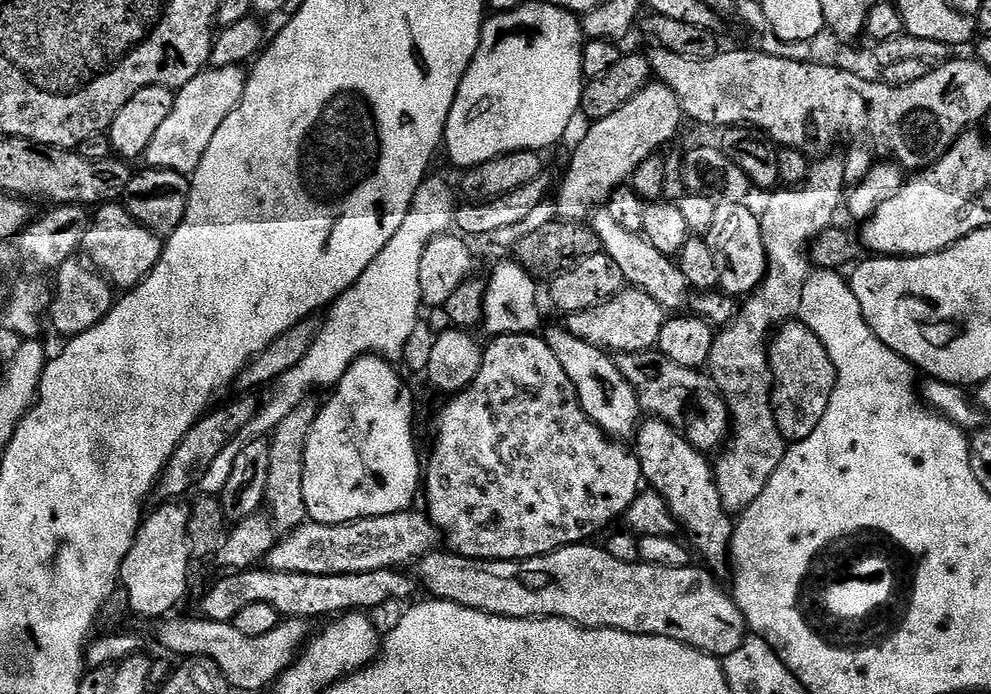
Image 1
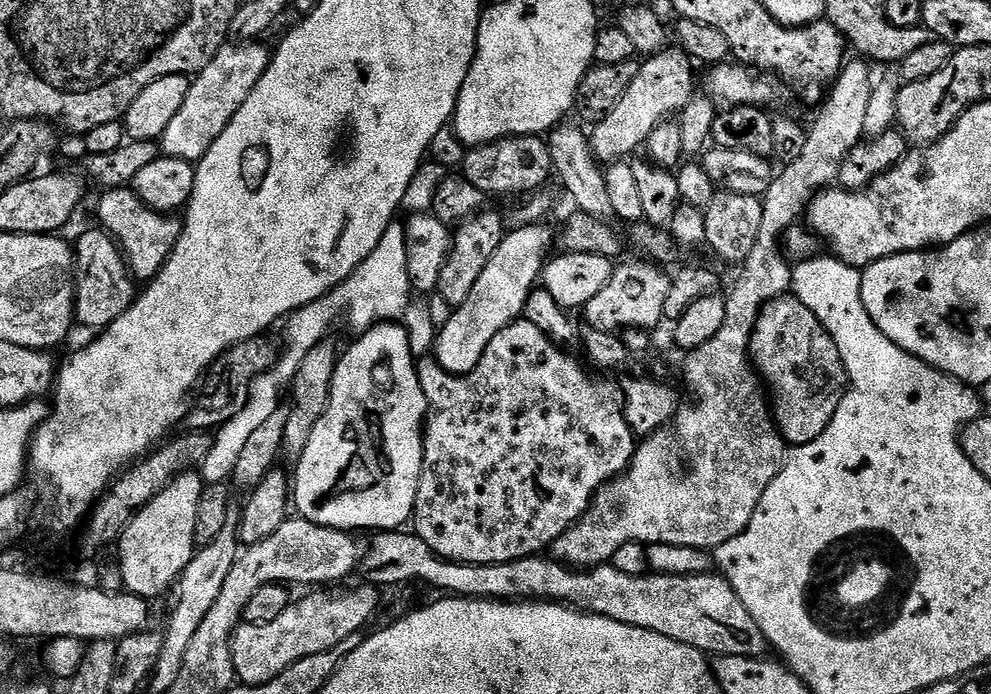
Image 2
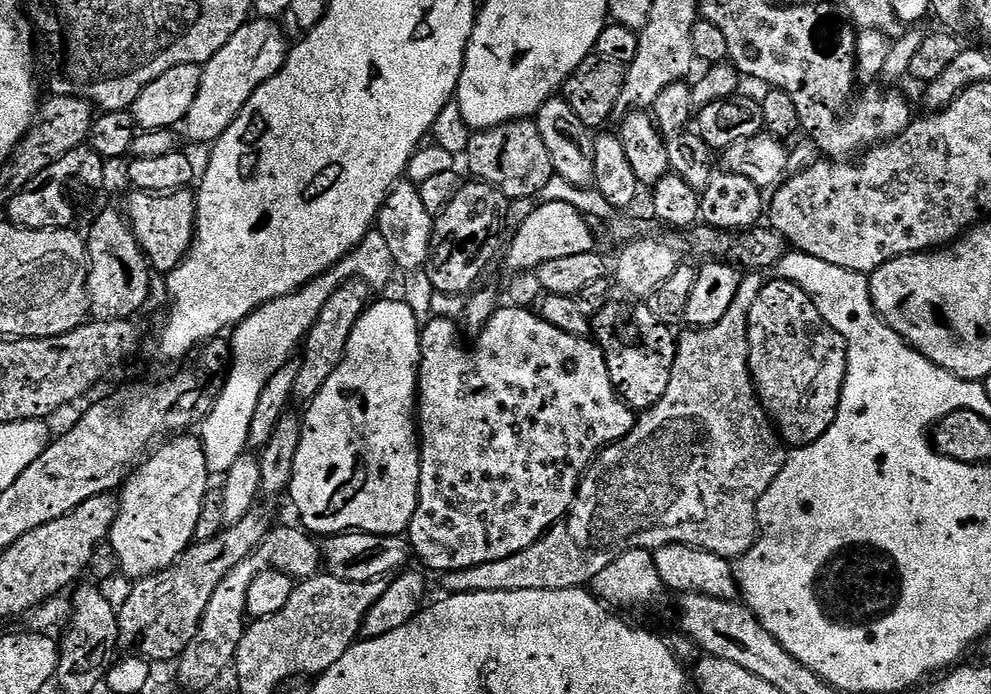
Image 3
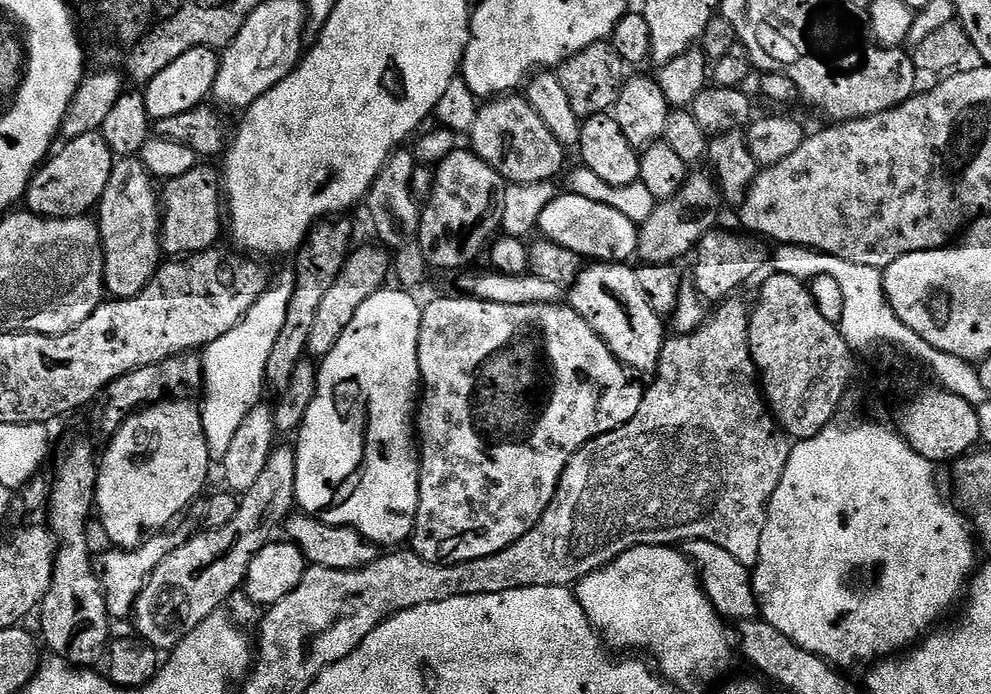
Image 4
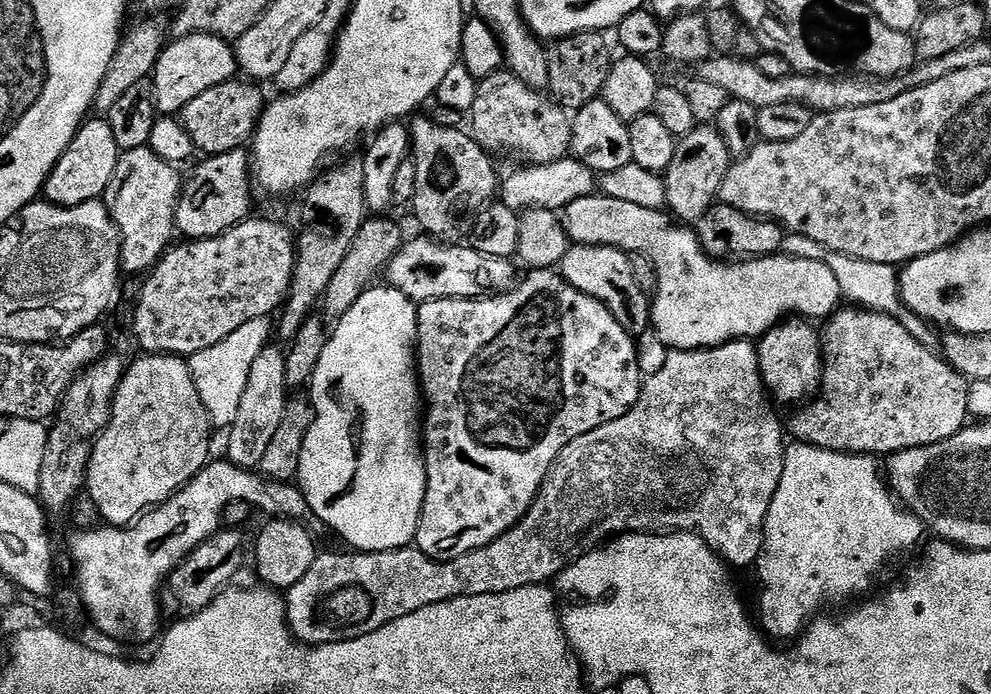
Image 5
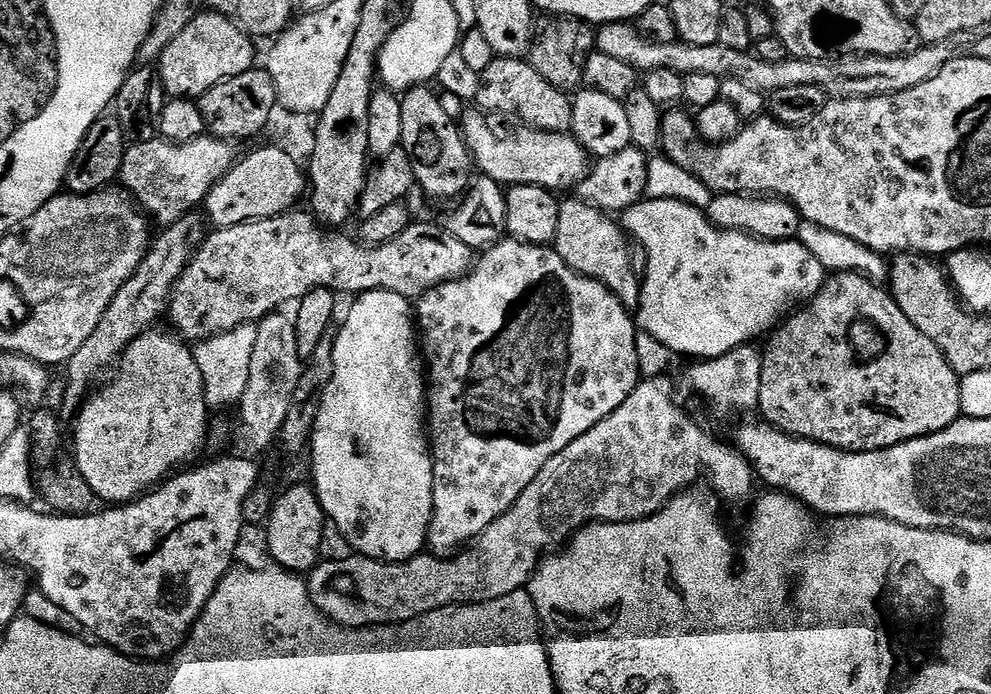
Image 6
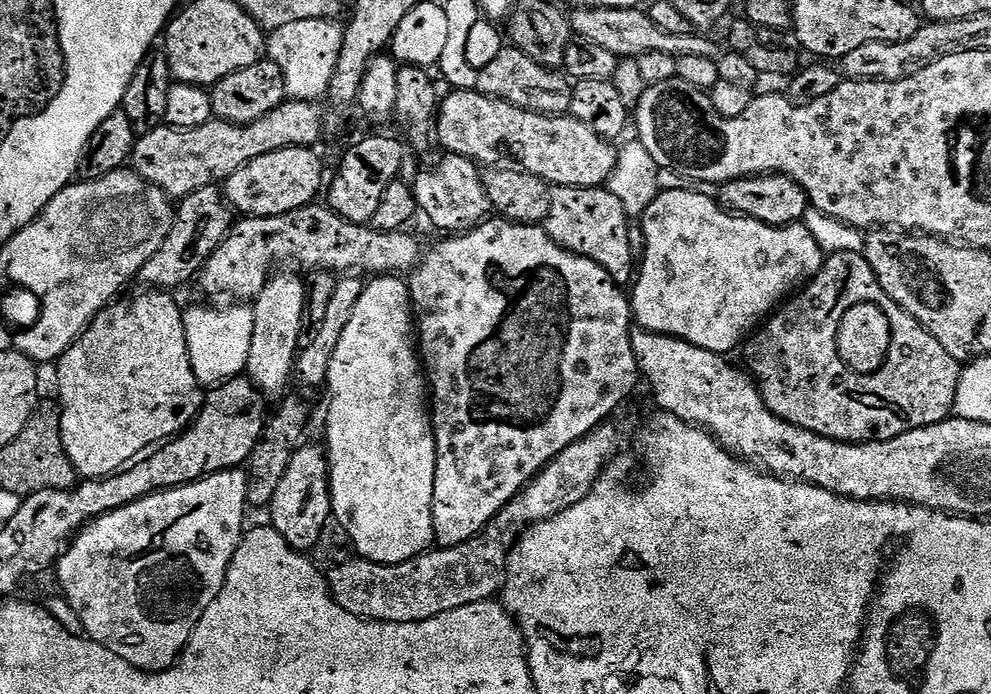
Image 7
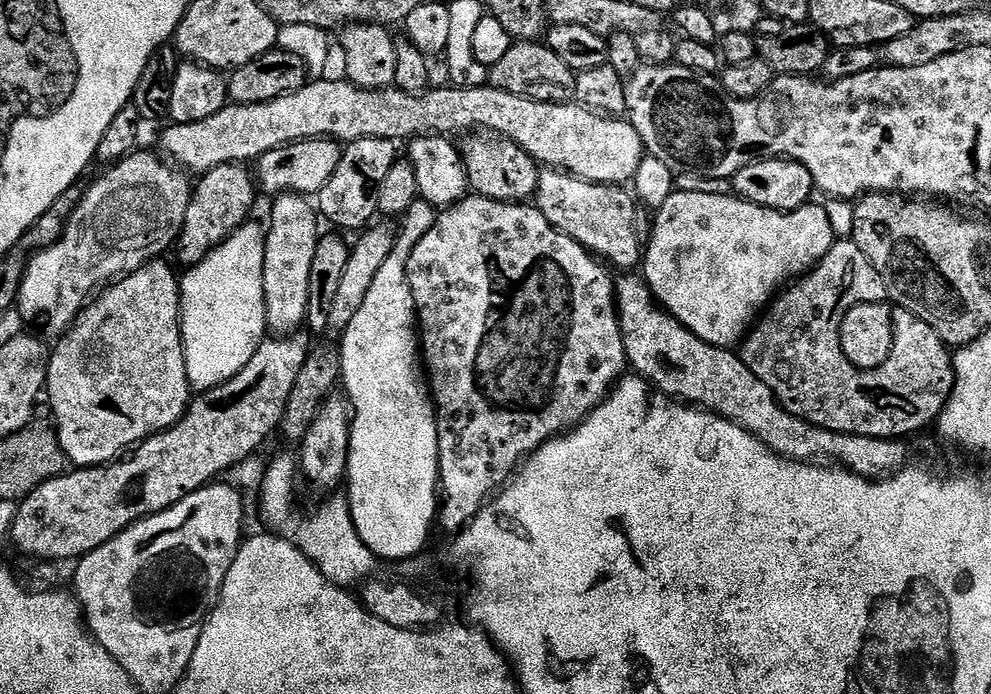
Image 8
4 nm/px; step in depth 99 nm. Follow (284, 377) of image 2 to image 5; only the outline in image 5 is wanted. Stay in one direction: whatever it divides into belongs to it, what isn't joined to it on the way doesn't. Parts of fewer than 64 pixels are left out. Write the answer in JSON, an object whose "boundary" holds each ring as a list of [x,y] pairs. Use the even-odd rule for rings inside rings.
{"boundary":[[[267,319],[246,322],[246,326],[238,326],[230,338],[190,357],[194,386],[198,386],[208,417],[217,429],[231,428],[234,418],[238,418],[238,406],[242,406],[242,394],[246,394],[246,382],[250,378],[250,366],[254,366],[254,358],[270,344],[268,323]]]}

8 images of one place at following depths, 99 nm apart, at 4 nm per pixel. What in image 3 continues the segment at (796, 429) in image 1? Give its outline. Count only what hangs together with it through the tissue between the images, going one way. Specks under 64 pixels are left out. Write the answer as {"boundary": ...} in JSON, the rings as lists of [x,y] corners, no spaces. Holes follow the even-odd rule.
{"boundary":[[[789,280],[765,281],[747,316],[748,364],[756,381],[760,404],[767,410],[781,439],[789,447],[813,444],[837,417],[845,378],[848,376],[848,344],[818,313],[813,299]]]}

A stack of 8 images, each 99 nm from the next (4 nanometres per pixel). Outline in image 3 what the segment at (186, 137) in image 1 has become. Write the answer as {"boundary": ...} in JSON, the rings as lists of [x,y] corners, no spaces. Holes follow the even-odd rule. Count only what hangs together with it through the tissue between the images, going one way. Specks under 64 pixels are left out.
{"boundary":[[[249,19],[247,24],[242,25],[232,35],[230,42],[226,42],[226,46],[222,46],[222,50],[218,50],[218,54],[214,54],[214,58],[210,58],[208,63],[203,65],[204,73],[198,86],[198,98],[194,98],[194,106],[190,106],[182,121],[185,137],[188,135],[196,144],[211,145],[234,122],[242,106],[250,102],[254,90],[258,90],[260,84],[265,84],[270,78],[274,78],[274,74],[280,72],[285,58],[288,57],[290,44],[289,41],[284,41],[284,32],[278,24],[275,19]]]}

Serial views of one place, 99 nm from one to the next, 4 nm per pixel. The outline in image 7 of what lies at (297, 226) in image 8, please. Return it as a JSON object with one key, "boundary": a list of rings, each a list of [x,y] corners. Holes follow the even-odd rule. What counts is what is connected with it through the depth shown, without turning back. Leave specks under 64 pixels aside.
{"boundary":[[[280,270],[269,279],[254,301],[254,338],[250,342],[250,354],[246,369],[251,380],[265,397],[280,398],[289,391],[288,383],[294,380],[298,349],[301,347],[300,331],[306,328],[306,284],[292,272]]]}

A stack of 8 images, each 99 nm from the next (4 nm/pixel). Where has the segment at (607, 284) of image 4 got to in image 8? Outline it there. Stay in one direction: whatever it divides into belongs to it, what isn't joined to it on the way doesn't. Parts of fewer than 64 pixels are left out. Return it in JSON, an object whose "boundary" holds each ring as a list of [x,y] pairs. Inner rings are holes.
{"boundary":[[[545,167],[538,178],[534,207],[544,215],[546,222],[550,222],[550,226],[554,226],[562,235],[570,237],[583,248],[587,248],[601,261],[609,260],[614,267],[624,268],[620,270],[632,270],[635,269],[632,267],[635,264],[637,267],[642,260],[642,247],[633,235],[633,221],[638,204],[631,195],[628,197],[624,191],[623,187],[615,184],[589,184],[588,181],[580,180],[563,170]]]}

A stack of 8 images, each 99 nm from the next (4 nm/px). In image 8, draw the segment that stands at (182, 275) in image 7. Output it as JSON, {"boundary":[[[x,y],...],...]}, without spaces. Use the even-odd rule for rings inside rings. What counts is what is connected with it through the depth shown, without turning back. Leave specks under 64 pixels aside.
{"boundary":[[[220,164],[195,181],[192,201],[186,210],[186,222],[180,231],[180,239],[174,253],[184,266],[201,264],[208,255],[227,241],[228,237],[239,233],[244,219],[252,212],[258,197],[258,184],[251,171],[244,164]]]}

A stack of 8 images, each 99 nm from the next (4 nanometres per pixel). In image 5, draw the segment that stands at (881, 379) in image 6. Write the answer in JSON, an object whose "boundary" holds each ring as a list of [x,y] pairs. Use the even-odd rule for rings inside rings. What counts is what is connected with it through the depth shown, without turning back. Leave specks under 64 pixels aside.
{"boundary":[[[844,306],[833,312],[822,328],[823,376],[818,395],[808,400],[799,410],[796,410],[801,410],[801,412],[793,414],[792,428],[790,424],[791,439],[802,444],[812,444],[815,448],[825,448],[831,452],[847,452],[849,454],[887,458],[893,452],[905,452],[918,446],[930,446],[934,442],[942,442],[946,438],[961,432],[970,420],[968,414],[969,381],[965,380],[962,374],[958,374],[958,370],[951,368],[939,351],[922,346],[920,336],[908,331],[912,331],[909,325],[900,324],[893,316],[887,316],[881,312],[870,312],[859,306]]]}

